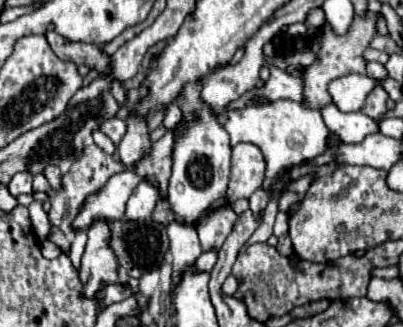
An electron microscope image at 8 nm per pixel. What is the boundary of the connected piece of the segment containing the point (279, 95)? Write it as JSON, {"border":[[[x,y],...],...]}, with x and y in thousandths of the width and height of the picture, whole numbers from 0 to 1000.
{"border":[[[670,205],[670,242],[625,278],[610,278],[596,303],[576,309],[566,333],[600,333],[635,309],[690,309],[725,303],[749,309],[749,229],[720,229],[690,205]]]}

